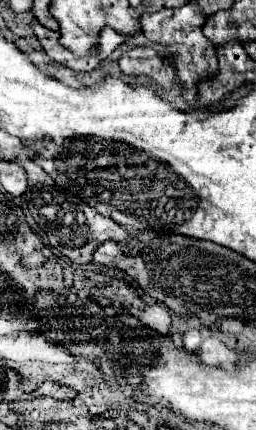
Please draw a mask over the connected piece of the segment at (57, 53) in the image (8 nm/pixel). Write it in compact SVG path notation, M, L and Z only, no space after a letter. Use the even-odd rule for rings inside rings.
M32 20L32 30L34 30L36 38L40 40L42 48L44 48L54 60L66 64L66 62L64 62L64 54L66 54L66 50L58 44L58 32L52 32L52 30L44 28L38 20Z

